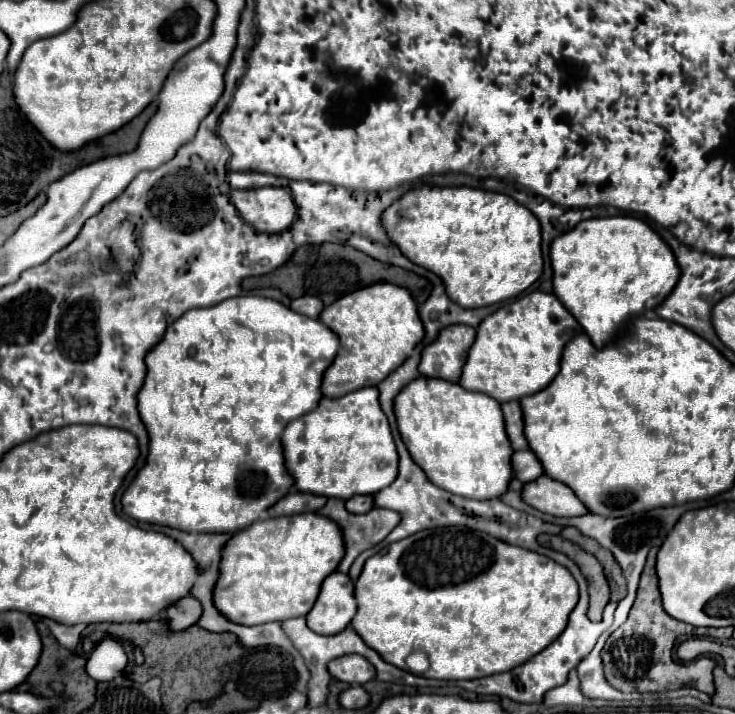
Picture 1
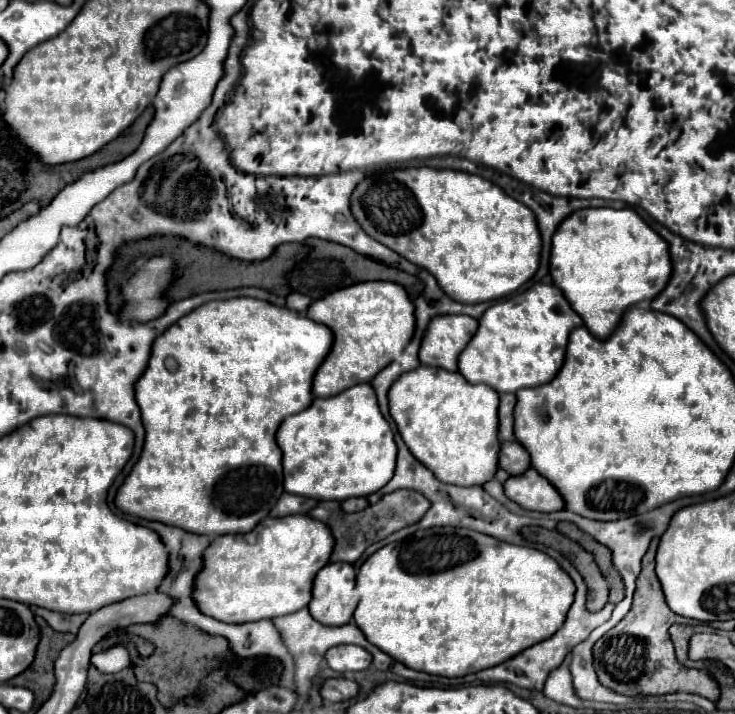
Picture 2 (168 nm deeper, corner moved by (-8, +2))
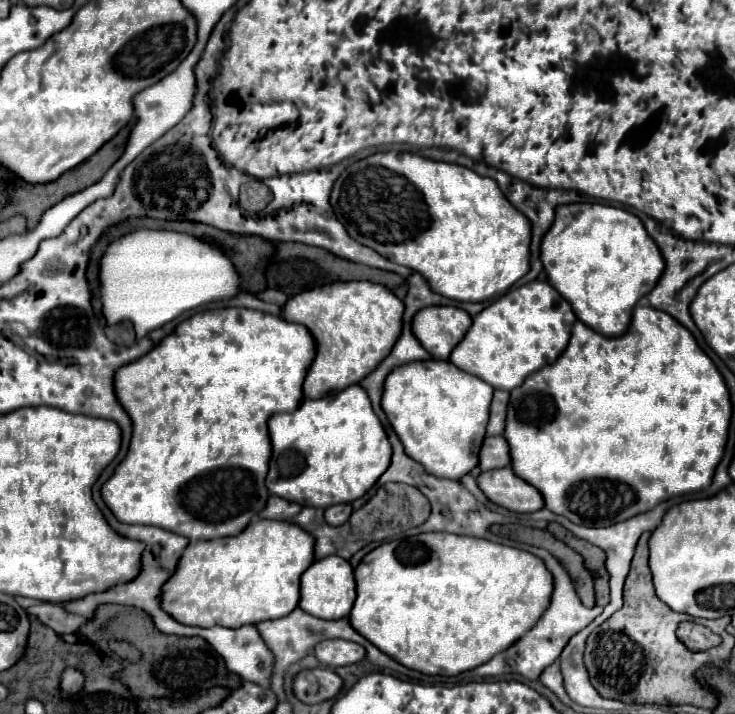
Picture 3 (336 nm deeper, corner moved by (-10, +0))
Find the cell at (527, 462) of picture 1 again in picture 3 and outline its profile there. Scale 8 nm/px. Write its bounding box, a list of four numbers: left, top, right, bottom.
[480,437,512,471]

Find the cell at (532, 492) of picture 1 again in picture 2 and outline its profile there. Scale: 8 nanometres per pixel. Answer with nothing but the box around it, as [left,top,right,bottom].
[504,469,564,511]

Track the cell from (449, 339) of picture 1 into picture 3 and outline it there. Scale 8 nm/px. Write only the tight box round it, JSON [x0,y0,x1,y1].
[412,307,472,361]

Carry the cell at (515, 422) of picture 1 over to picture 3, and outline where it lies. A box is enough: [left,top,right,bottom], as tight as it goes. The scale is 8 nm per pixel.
[486,391,510,435]

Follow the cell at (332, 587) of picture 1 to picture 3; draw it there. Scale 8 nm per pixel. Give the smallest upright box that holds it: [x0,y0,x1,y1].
[300,557,356,619]

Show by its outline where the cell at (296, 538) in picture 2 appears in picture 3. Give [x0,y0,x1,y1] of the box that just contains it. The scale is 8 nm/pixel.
[162,519,312,627]

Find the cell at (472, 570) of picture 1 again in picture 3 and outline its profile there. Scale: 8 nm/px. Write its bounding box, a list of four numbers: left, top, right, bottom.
[350,533,552,677]

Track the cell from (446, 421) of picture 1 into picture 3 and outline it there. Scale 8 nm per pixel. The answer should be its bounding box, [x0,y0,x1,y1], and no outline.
[382,361,494,481]

